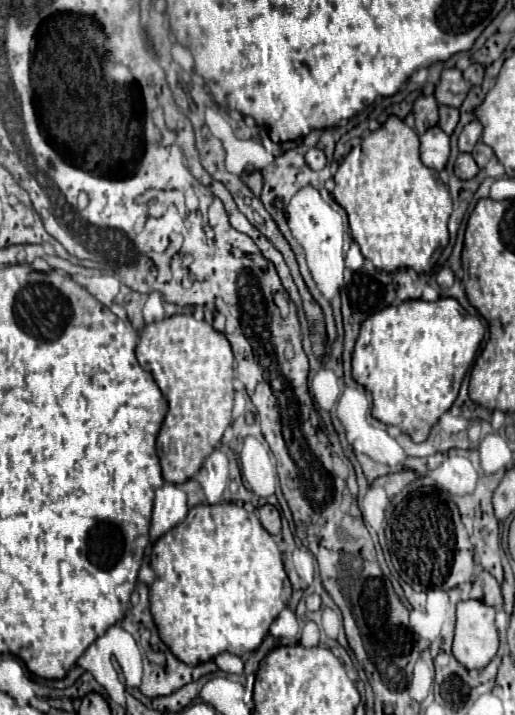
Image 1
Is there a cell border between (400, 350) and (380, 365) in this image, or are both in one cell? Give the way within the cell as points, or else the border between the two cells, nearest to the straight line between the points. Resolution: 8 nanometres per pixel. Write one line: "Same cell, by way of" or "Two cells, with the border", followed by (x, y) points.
Same cell, by way of (393, 363)

